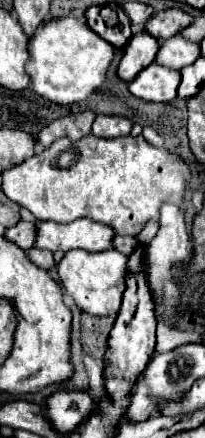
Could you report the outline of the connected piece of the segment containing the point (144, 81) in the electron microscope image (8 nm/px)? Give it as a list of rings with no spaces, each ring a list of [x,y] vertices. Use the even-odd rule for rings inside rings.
[[[149,64],[129,82],[129,92],[145,102],[169,102],[177,96],[179,82],[179,72],[159,64]]]

